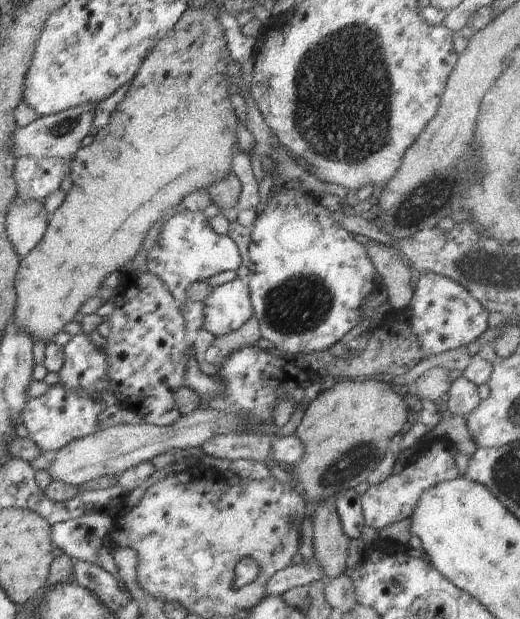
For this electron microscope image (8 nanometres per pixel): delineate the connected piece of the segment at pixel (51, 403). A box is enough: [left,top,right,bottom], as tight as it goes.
[21,383,105,452]

